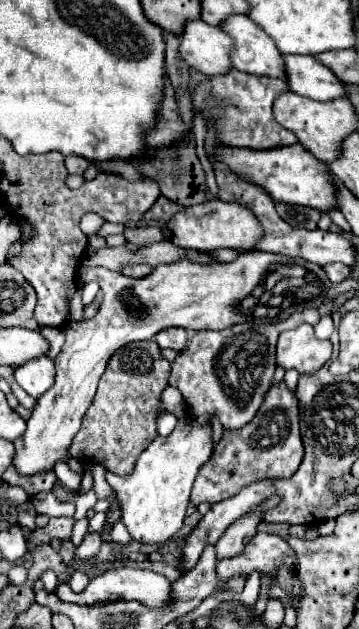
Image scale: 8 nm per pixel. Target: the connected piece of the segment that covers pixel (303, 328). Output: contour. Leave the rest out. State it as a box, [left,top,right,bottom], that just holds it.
[276,323,332,373]

